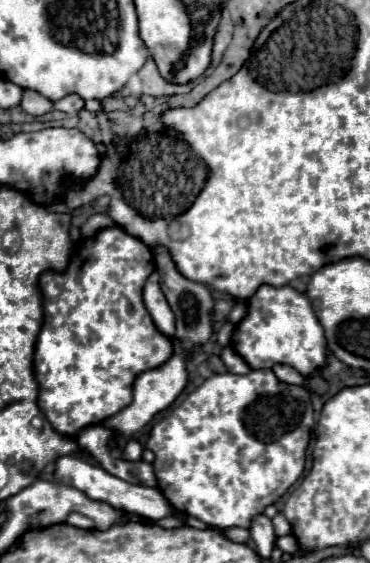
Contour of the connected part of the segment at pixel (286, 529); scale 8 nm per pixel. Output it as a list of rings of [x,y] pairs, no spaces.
[[[277,514],[277,516],[273,518],[273,526],[275,526],[276,538],[279,538],[279,536],[287,536],[287,534],[291,534],[291,526],[289,526],[289,522],[285,520],[285,516],[283,516],[283,514]]]

